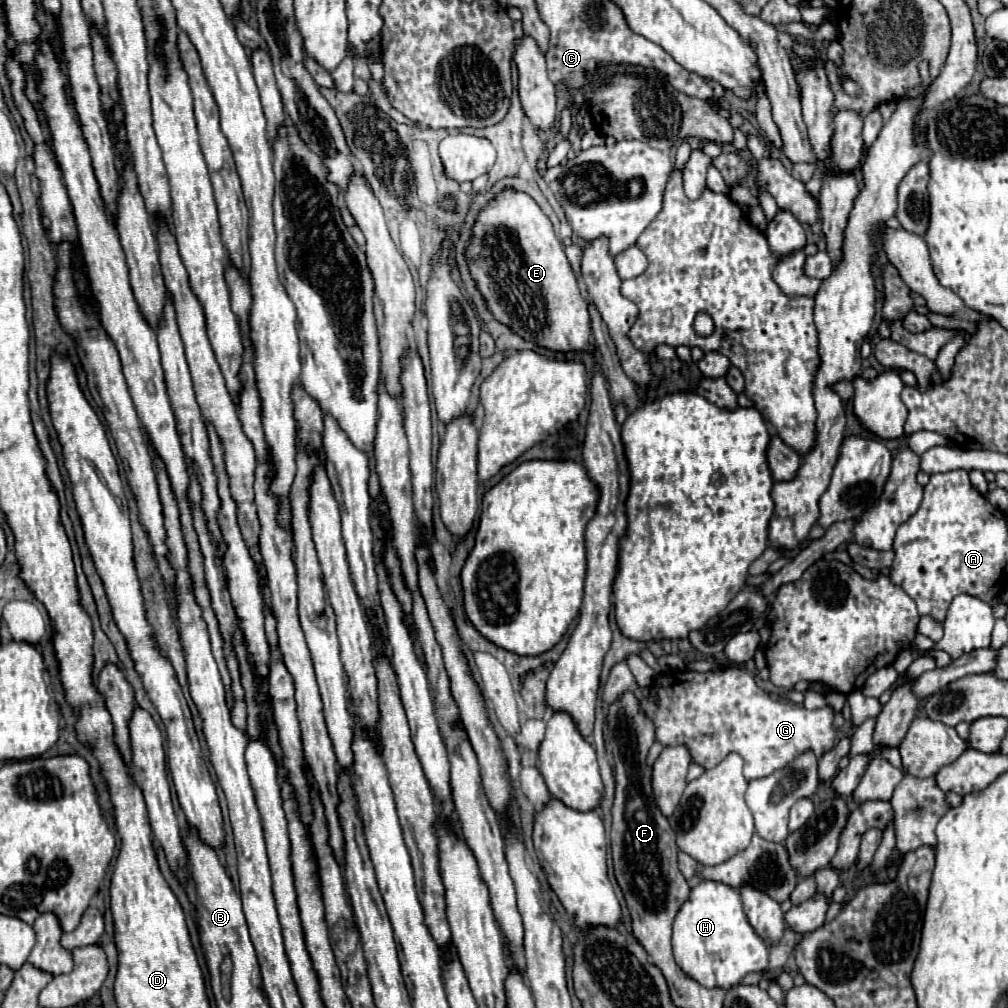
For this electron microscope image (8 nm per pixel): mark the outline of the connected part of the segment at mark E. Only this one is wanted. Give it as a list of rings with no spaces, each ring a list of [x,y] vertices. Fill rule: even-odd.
[[[509,187],[489,201],[471,227],[465,259],[487,309],[513,333],[555,353],[597,353],[587,301],[581,295],[577,275],[549,217],[533,197]]]

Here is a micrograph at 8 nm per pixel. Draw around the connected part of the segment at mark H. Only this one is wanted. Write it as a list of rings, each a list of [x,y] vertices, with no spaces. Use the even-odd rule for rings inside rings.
[[[701,881],[679,909],[673,925],[673,955],[681,971],[707,989],[729,989],[747,973],[763,971],[769,963],[767,945],[743,913],[741,895],[733,887],[715,881]]]

